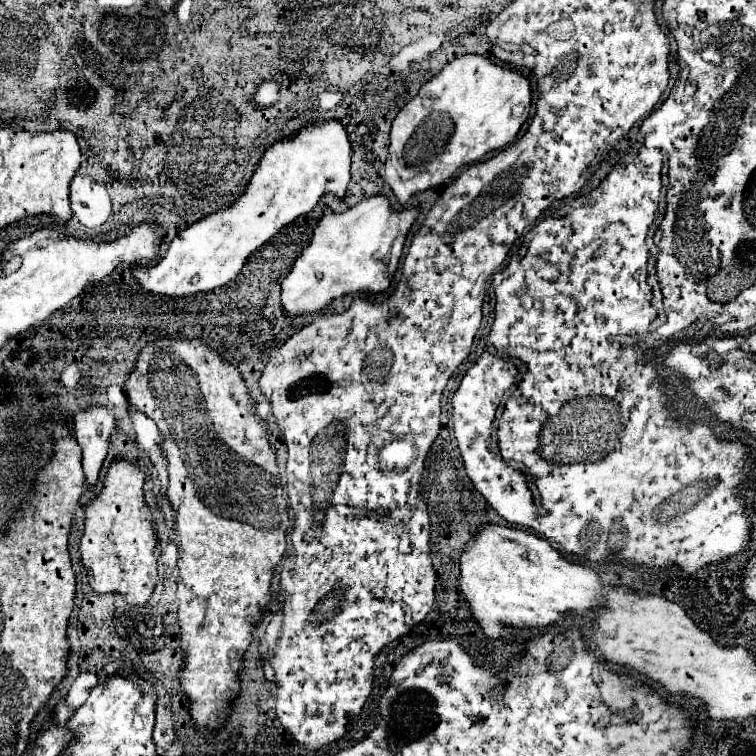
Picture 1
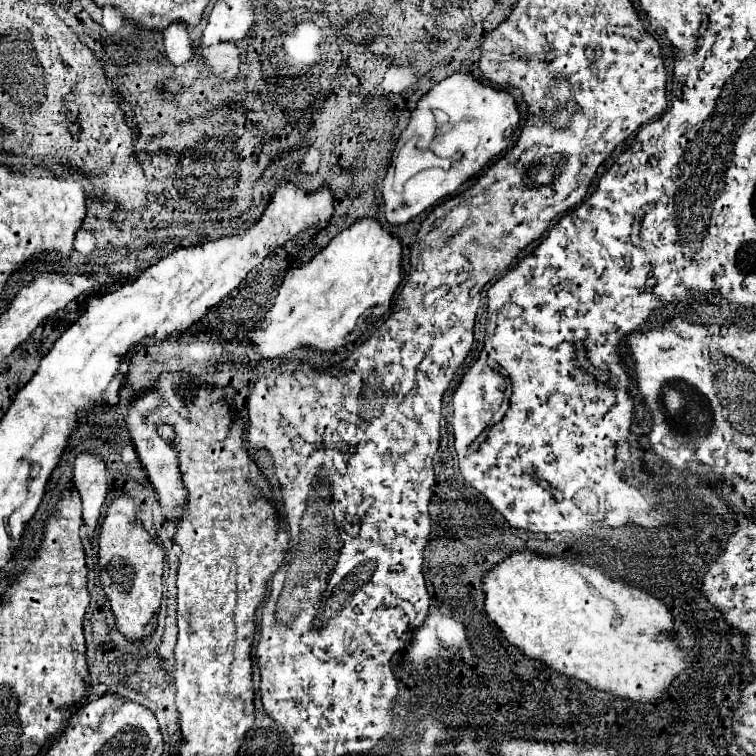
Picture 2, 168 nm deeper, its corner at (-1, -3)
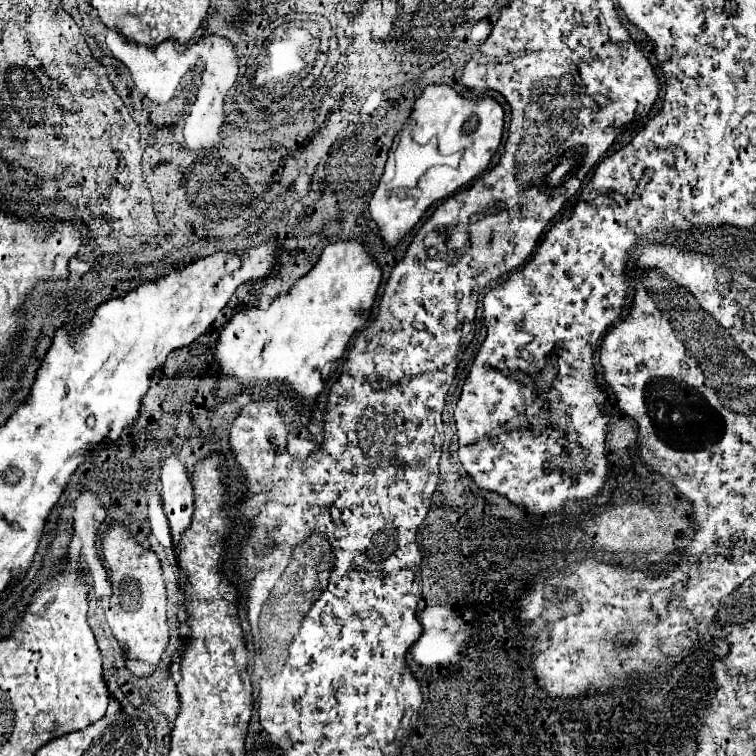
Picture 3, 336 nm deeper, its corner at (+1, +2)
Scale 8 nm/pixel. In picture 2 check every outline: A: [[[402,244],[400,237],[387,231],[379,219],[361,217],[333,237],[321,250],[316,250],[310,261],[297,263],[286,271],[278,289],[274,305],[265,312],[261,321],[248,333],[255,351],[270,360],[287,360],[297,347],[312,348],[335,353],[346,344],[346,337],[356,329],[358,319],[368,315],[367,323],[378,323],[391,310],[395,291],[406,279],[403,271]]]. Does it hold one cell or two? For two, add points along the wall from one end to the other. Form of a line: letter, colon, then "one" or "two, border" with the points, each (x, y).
A: one

